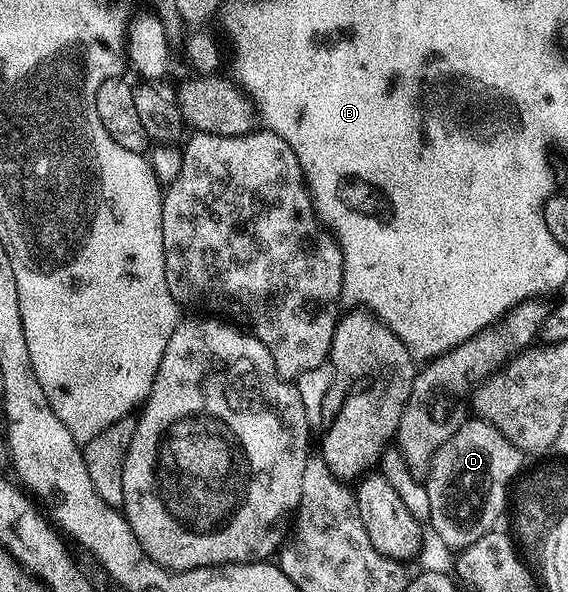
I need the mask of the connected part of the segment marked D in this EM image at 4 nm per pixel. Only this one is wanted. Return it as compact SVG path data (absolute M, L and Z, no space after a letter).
M478 418L464 419L453 438L437 450L425 483L431 515L429 527L445 547L468 548L498 525L495 523L507 504L507 496L509 500L509 489L516 479L515 456L517 449L513 442L509 442L501 430Z

